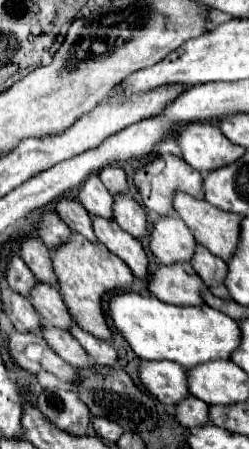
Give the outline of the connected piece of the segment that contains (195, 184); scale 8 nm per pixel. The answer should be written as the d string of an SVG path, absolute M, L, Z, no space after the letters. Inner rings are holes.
M162 155L162 157L154 157L152 161L148 161L144 169L138 169L134 173L134 185L140 191L144 207L158 213L158 215L174 213L172 199L174 199L176 191L188 193L196 199L202 199L202 175L198 171L194 171L184 159L174 157L174 155Z

